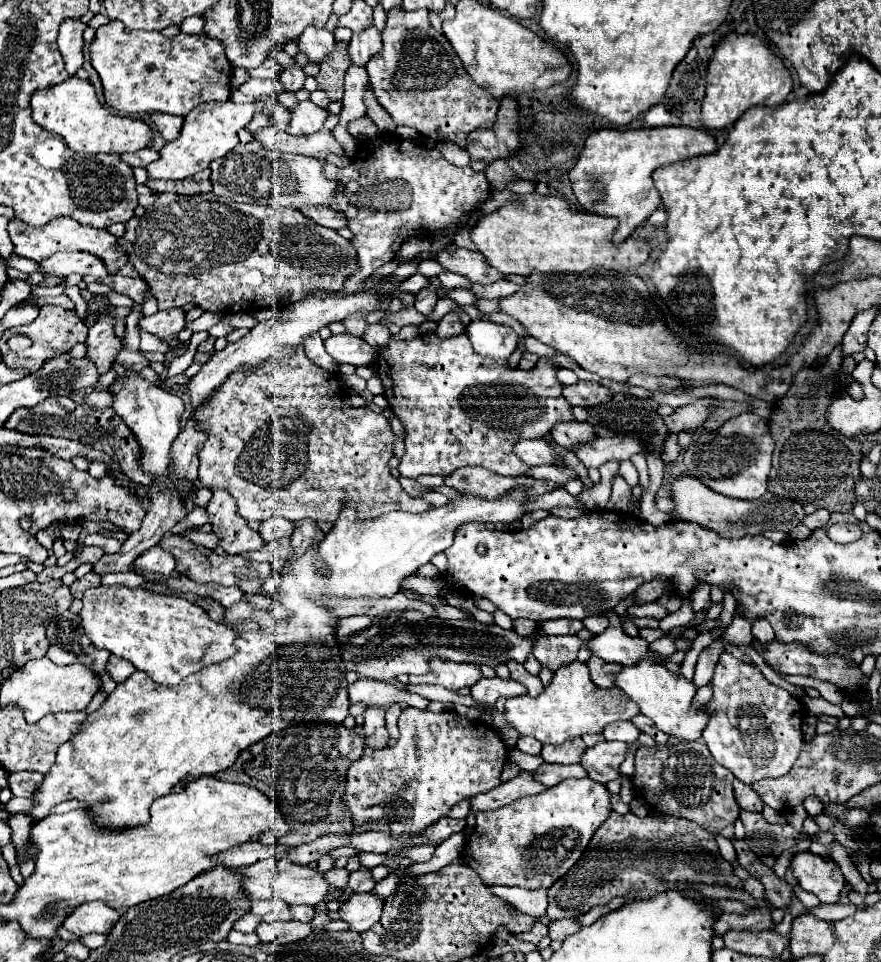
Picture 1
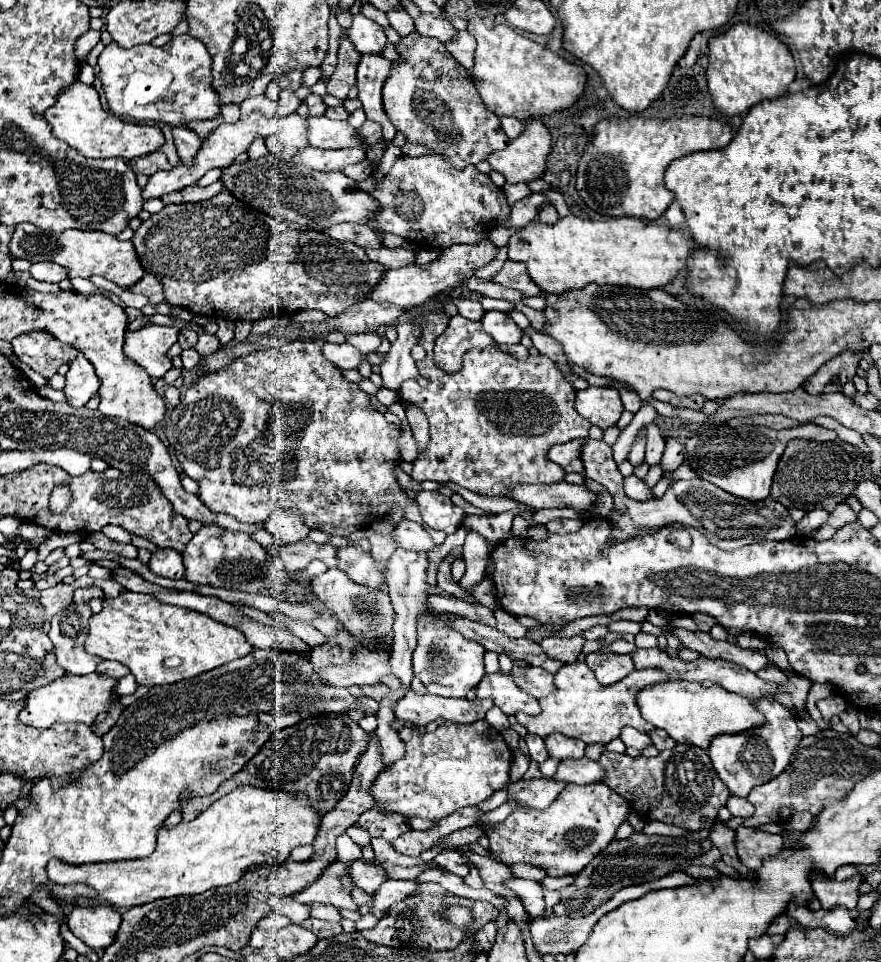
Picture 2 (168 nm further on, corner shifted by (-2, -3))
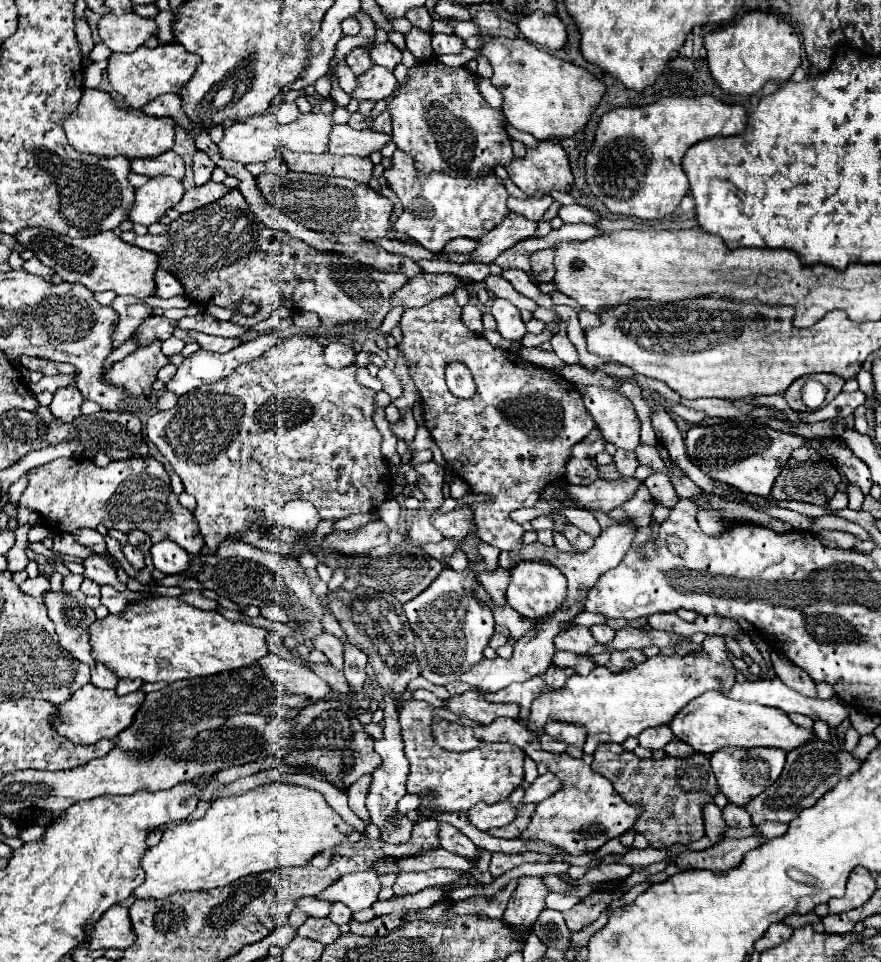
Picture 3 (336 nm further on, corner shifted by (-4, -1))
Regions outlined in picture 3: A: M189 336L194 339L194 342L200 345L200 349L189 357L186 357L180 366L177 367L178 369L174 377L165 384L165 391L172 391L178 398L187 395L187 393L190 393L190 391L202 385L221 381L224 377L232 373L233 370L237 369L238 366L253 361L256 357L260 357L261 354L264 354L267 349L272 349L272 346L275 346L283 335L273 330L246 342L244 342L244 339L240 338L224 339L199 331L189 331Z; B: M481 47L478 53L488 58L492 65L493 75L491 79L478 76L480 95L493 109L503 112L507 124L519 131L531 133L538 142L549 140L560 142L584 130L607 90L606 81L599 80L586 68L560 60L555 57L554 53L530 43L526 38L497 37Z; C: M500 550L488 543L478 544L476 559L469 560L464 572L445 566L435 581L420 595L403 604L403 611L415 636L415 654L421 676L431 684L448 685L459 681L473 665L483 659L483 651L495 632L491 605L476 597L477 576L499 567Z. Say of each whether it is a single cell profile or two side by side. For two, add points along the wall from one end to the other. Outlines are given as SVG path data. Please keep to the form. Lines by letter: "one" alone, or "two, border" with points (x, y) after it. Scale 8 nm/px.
A: two, border (245, 342), (231, 348), (227, 352), (214, 352), (200, 348)
B: two, border (490, 79), (491, 84), (503, 97), (501, 110)
C: one

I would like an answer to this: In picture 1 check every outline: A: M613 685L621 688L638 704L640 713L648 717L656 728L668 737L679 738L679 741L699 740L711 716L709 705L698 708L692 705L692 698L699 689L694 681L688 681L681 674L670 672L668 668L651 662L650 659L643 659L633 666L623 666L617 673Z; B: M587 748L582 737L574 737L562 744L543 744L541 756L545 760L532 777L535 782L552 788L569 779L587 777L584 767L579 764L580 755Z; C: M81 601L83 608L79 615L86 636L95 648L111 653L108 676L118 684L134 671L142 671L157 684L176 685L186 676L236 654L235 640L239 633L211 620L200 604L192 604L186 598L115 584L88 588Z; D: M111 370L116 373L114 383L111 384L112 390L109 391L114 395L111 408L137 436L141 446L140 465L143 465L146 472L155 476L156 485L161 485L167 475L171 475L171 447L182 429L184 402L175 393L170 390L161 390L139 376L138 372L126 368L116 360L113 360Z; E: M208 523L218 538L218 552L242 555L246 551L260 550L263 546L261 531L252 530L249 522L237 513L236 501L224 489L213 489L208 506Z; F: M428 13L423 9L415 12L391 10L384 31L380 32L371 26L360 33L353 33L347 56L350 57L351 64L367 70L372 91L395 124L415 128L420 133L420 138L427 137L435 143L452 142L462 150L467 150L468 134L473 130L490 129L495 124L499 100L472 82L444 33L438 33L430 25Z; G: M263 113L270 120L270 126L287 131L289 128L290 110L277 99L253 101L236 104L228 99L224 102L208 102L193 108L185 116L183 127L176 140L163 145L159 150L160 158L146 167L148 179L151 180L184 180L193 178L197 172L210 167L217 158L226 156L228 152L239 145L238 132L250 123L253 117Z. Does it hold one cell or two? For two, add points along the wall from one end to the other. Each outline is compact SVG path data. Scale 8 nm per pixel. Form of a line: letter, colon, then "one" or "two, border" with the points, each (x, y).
A: one
B: two, border (545, 763), (562, 764), (578, 763)
C: two, border (111, 655), (124, 657), (136, 670)
D: one
E: one
F: two, border (381, 32), (382, 46), (365, 64), (365, 67)
G: one

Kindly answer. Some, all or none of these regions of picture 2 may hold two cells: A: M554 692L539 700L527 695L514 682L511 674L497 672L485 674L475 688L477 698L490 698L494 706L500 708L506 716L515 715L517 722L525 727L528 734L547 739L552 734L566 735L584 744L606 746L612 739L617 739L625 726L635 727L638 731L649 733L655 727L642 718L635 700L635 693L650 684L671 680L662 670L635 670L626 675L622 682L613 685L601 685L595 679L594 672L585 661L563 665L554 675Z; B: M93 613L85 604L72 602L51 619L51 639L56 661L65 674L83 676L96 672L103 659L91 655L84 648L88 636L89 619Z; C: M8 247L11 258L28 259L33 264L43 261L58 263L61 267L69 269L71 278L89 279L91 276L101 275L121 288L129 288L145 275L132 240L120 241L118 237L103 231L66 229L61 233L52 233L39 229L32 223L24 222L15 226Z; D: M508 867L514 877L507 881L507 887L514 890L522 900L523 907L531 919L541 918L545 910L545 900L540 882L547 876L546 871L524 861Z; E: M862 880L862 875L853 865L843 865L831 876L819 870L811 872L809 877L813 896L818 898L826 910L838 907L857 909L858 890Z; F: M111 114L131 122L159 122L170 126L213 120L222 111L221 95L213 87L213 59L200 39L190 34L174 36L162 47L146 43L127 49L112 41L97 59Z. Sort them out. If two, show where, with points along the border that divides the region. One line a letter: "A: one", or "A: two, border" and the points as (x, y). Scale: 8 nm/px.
A: two, border (539, 700), (540, 710), (537, 713), (528, 714), (520, 710), (514, 714)
B: one
C: one
D: two, border (513, 878), (530, 878), (539, 883)
E: one
F: one

